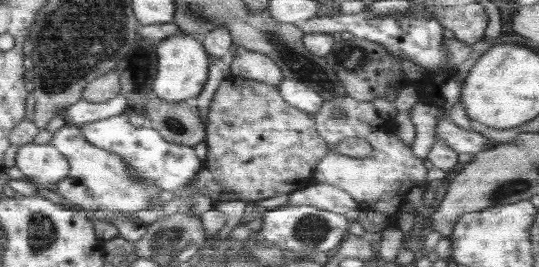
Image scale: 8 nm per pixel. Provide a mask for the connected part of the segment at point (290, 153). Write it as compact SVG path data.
M231 73L219 84L209 104L209 109L206 122L206 138L204 139L207 147L206 159L202 162L197 176L191 179L187 186L183 186L181 190L173 192L175 197L172 201L154 205L154 207L149 209L149 212L114 213L113 211L100 210L84 211L80 206L75 205L70 205L70 209L81 212L81 215L84 215L90 221L105 221L105 223L112 224L115 219L129 217L133 221L145 222L145 225L149 225L151 221L157 221L166 216L190 212L193 209L193 205L195 205L193 195L199 193L199 191L203 195L209 196L213 207L215 207L218 201L243 201L247 203L289 195L293 191L299 191L299 189L305 189L305 187L312 185L318 163L329 151L335 151L341 156L361 159L367 157L372 150L371 144L361 138L341 140L334 145L334 149L330 149L328 143L316 130L316 121L313 114L308 114L287 103L274 85L250 80Z

